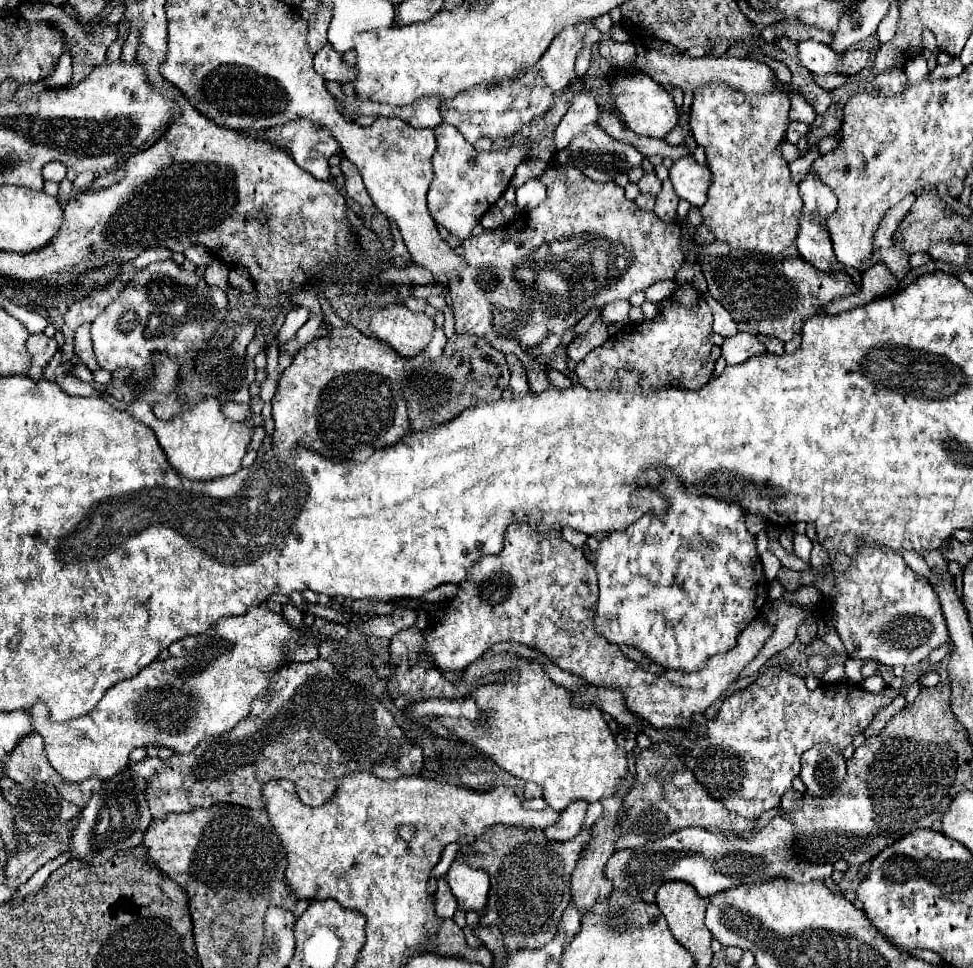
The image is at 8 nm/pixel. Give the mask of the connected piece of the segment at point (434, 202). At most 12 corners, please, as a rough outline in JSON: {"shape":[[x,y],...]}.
{"shape":[[434,129],[432,219],[466,239],[526,159]]}

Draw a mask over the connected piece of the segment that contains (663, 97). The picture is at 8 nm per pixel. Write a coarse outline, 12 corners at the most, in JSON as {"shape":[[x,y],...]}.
{"shape":[[648,75],[612,83],[614,107],[636,135],[678,125],[672,95]]}

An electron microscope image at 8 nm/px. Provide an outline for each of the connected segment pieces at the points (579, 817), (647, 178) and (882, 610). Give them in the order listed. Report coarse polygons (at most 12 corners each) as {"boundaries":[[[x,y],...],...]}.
{"boundaries":[[[572,803],[544,831],[548,841],[570,841],[580,833],[586,803]],[[644,173],[638,181],[640,193],[658,195],[660,179],[654,173]],[[860,543],[826,599],[852,659],[914,665],[948,641],[932,585]]]}

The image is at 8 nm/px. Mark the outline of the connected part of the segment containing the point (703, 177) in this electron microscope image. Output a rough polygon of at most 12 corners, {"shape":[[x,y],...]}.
{"shape":[[692,155],[674,161],[670,181],[680,199],[702,207],[712,173]]}

